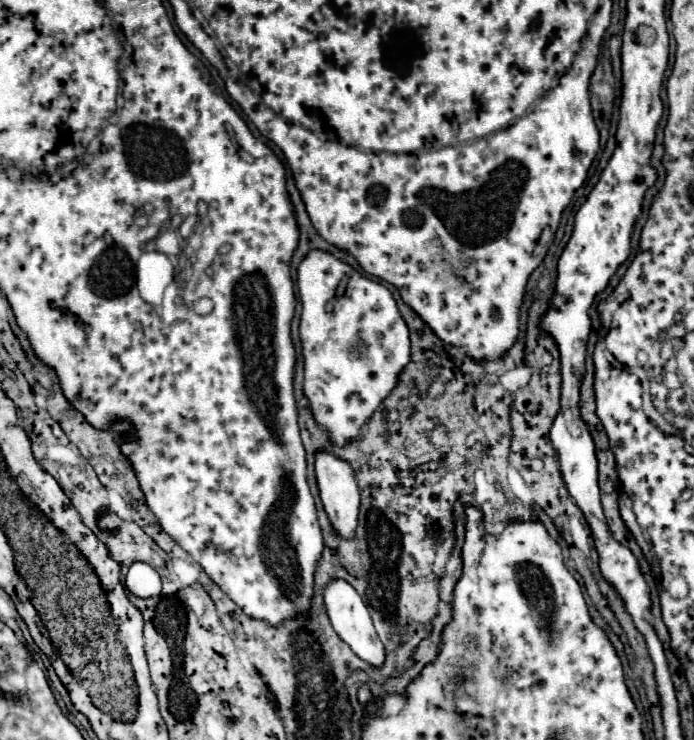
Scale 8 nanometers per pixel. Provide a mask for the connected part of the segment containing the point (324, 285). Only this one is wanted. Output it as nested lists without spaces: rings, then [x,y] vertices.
[[[311,250],[297,268],[301,310],[301,348],[303,348],[303,394],[309,400],[315,422],[327,430],[329,440],[345,446],[359,438],[361,428],[371,420],[373,412],[391,394],[399,382],[399,374],[411,360],[409,330],[399,314],[393,294],[379,282],[373,282],[353,270],[349,264],[337,260],[329,252]]]

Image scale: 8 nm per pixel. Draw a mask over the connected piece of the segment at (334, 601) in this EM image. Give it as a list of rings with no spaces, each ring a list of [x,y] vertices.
[[[333,580],[327,588],[325,588],[325,608],[329,614],[329,620],[335,628],[335,632],[339,634],[339,638],[349,644],[349,648],[367,664],[371,664],[373,668],[381,668],[385,662],[385,648],[381,644],[381,640],[377,638],[377,632],[373,628],[371,616],[367,606],[363,604],[363,600],[359,598],[359,594],[355,594],[355,588],[343,580]]]

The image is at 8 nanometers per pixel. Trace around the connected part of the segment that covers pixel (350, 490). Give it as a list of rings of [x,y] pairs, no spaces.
[[[319,452],[315,460],[315,472],[317,472],[317,484],[319,484],[319,496],[323,502],[323,508],[327,512],[327,518],[333,526],[333,530],[341,538],[353,538],[357,528],[357,514],[359,514],[359,488],[355,482],[355,472],[351,470],[349,462],[339,460],[327,452]]]

